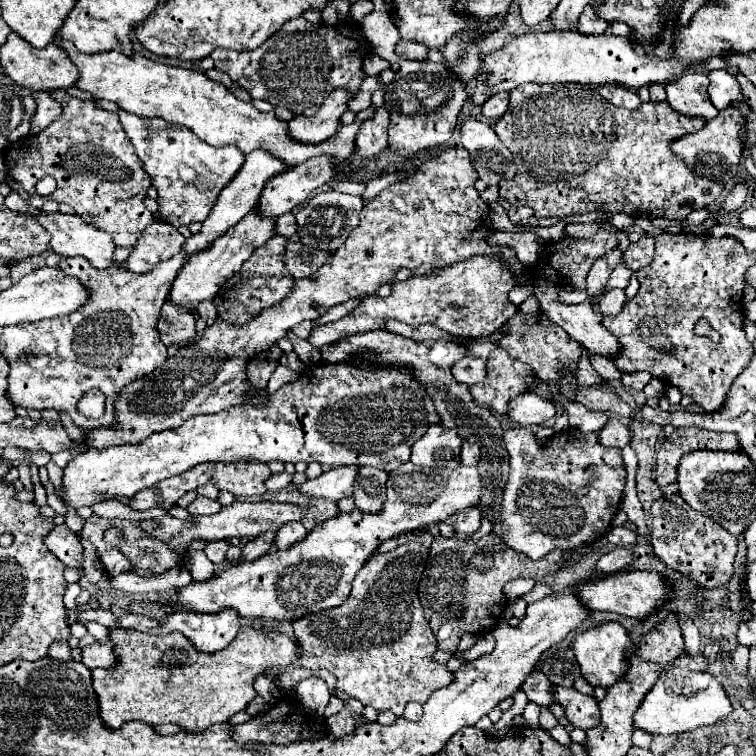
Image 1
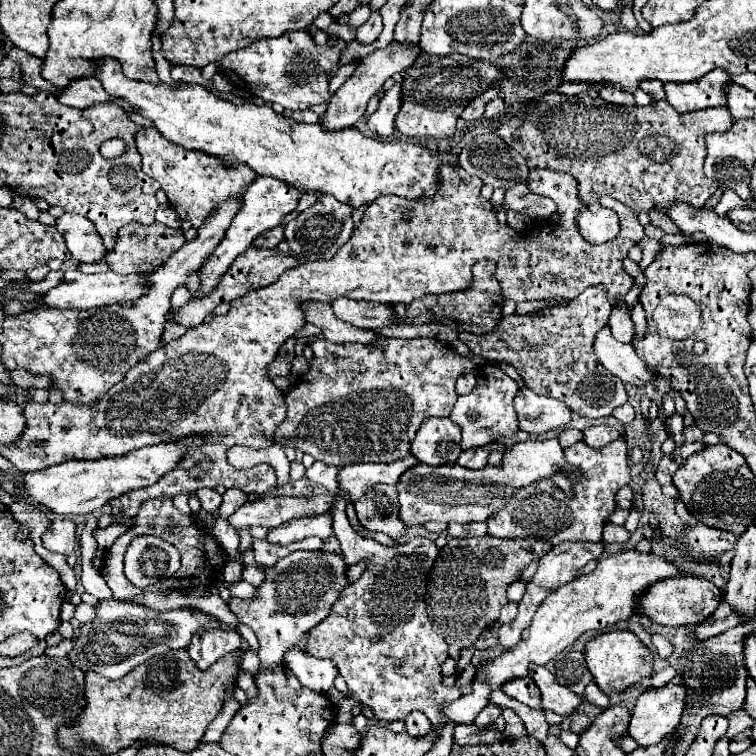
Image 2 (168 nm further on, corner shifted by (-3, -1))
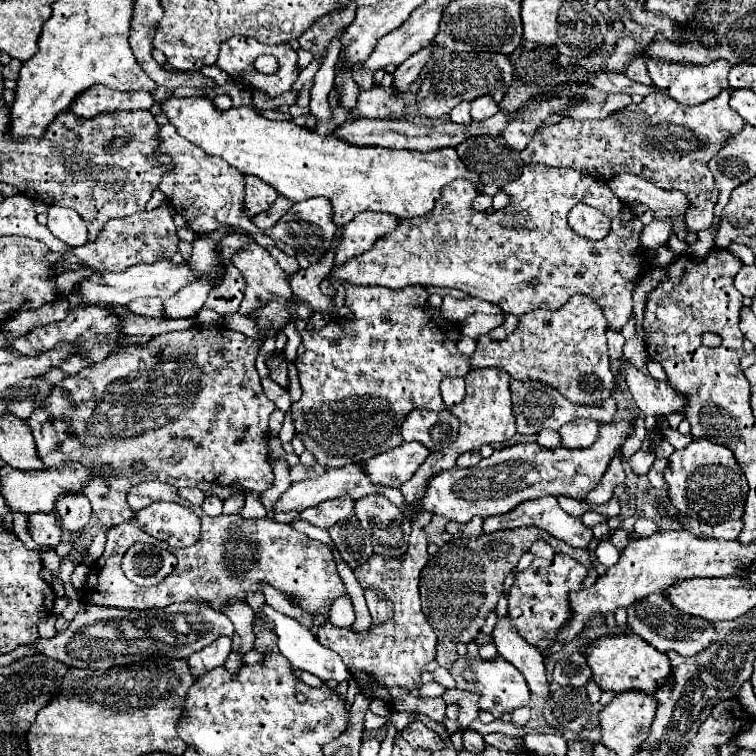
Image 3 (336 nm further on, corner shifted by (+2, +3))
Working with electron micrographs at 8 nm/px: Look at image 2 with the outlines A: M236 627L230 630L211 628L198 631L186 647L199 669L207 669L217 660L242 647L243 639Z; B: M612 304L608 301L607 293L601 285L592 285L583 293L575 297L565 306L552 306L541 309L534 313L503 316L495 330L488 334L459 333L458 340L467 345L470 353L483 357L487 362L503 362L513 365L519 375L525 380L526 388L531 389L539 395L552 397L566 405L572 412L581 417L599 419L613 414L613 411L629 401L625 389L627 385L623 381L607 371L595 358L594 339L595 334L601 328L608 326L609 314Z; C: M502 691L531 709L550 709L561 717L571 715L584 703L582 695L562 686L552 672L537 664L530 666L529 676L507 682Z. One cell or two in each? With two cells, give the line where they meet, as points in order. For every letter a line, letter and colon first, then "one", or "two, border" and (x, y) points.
A: one
B: one
C: two, border (530, 675), (538, 689), (541, 707)

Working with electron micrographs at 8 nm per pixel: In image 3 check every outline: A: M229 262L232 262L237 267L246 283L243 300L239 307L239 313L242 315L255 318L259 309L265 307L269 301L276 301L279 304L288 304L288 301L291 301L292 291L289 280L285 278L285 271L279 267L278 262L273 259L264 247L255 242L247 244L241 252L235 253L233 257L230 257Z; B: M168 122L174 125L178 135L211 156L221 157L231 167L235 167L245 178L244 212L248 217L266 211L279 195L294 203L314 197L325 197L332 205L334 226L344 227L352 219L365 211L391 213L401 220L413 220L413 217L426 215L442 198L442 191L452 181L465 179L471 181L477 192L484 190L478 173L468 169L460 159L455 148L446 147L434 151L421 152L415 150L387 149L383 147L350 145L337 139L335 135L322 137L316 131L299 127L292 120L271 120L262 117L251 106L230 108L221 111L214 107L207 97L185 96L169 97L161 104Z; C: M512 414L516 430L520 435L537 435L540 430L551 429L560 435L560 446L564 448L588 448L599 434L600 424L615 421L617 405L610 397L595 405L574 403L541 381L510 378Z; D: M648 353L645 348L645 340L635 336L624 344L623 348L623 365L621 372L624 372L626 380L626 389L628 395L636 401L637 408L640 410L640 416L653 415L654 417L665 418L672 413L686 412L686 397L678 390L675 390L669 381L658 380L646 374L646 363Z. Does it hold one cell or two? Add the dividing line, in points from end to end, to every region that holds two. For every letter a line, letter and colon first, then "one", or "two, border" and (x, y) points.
A: one
B: two, border (244, 175), (249, 173), (258, 176), (279, 194)
C: two, border (599, 424), (588, 417), (578, 417), (564, 424), (558, 431)
D: two, border (623, 359), (625, 358), (645, 373)

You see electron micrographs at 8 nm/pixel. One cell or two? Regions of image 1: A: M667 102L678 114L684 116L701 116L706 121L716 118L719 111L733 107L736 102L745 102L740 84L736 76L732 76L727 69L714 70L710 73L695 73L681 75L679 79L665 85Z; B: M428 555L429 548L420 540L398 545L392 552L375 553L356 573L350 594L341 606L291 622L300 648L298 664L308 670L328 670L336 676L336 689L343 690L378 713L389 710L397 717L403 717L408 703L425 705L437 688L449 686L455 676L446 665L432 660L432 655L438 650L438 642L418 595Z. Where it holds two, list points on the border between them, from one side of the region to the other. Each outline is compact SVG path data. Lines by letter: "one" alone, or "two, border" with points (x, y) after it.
A: two, border (707, 74), (709, 78), (706, 88), (708, 99), (718, 111)
B: one

